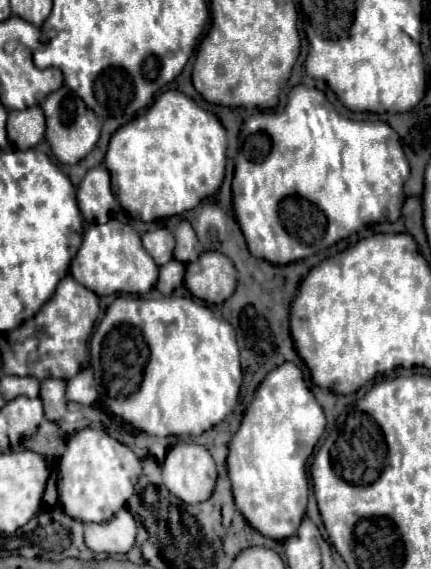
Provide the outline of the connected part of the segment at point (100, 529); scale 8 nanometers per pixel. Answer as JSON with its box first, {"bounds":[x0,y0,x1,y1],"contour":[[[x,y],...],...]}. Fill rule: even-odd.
{"bounds":[85,509,137,553],"contour":[[[127,509],[103,523],[85,523],[85,545],[93,553],[127,553],[135,543],[137,523]]]}

